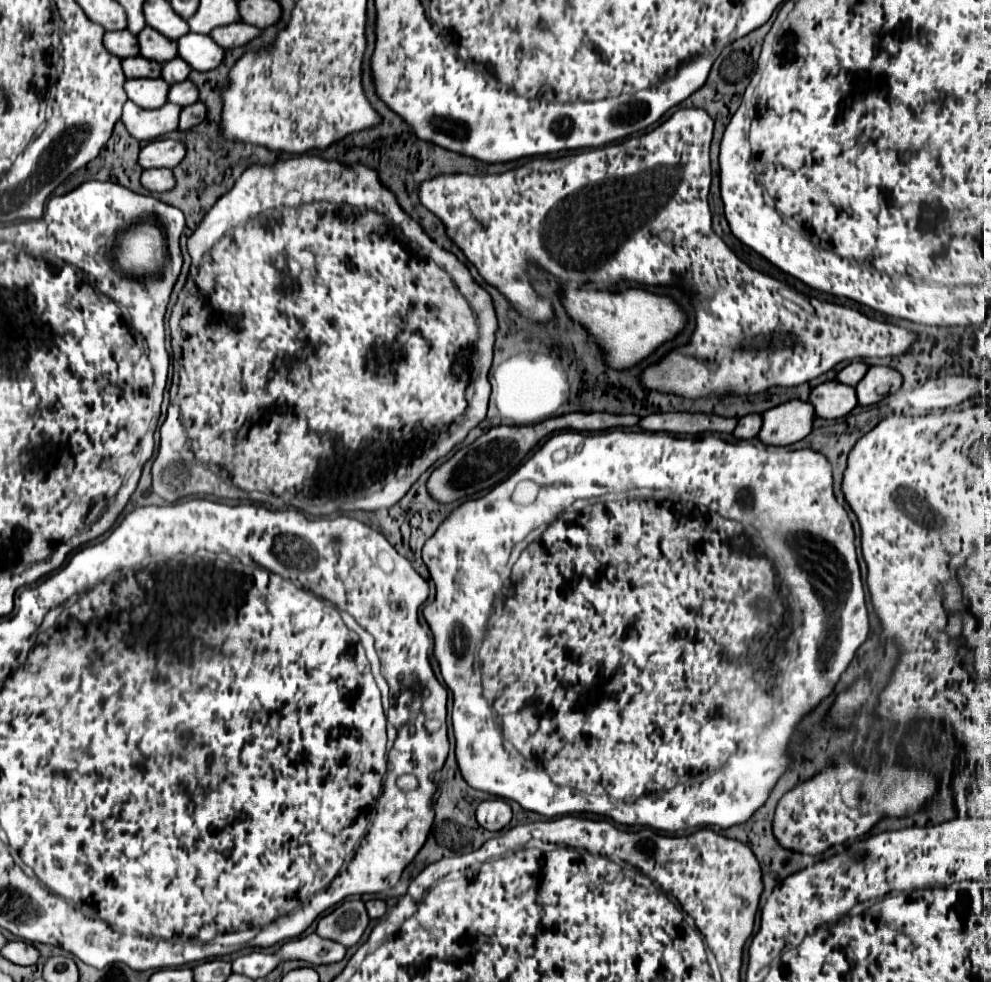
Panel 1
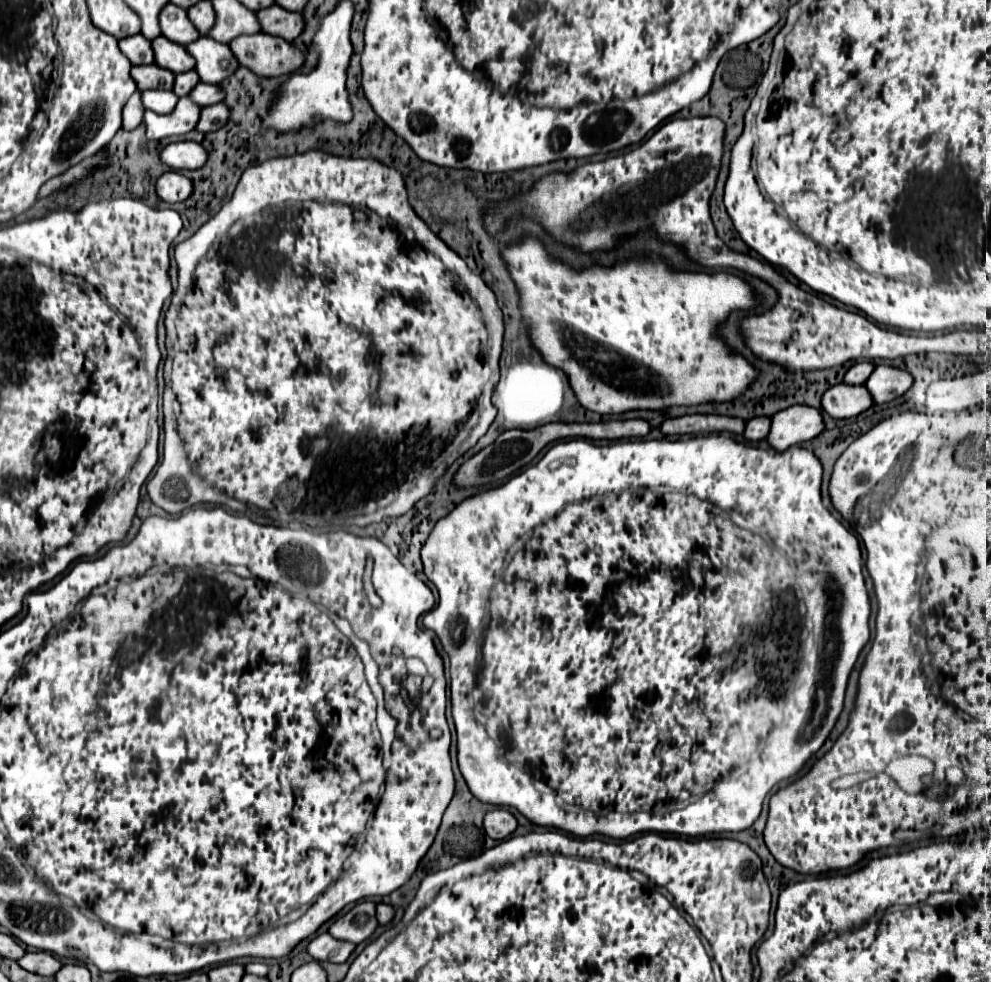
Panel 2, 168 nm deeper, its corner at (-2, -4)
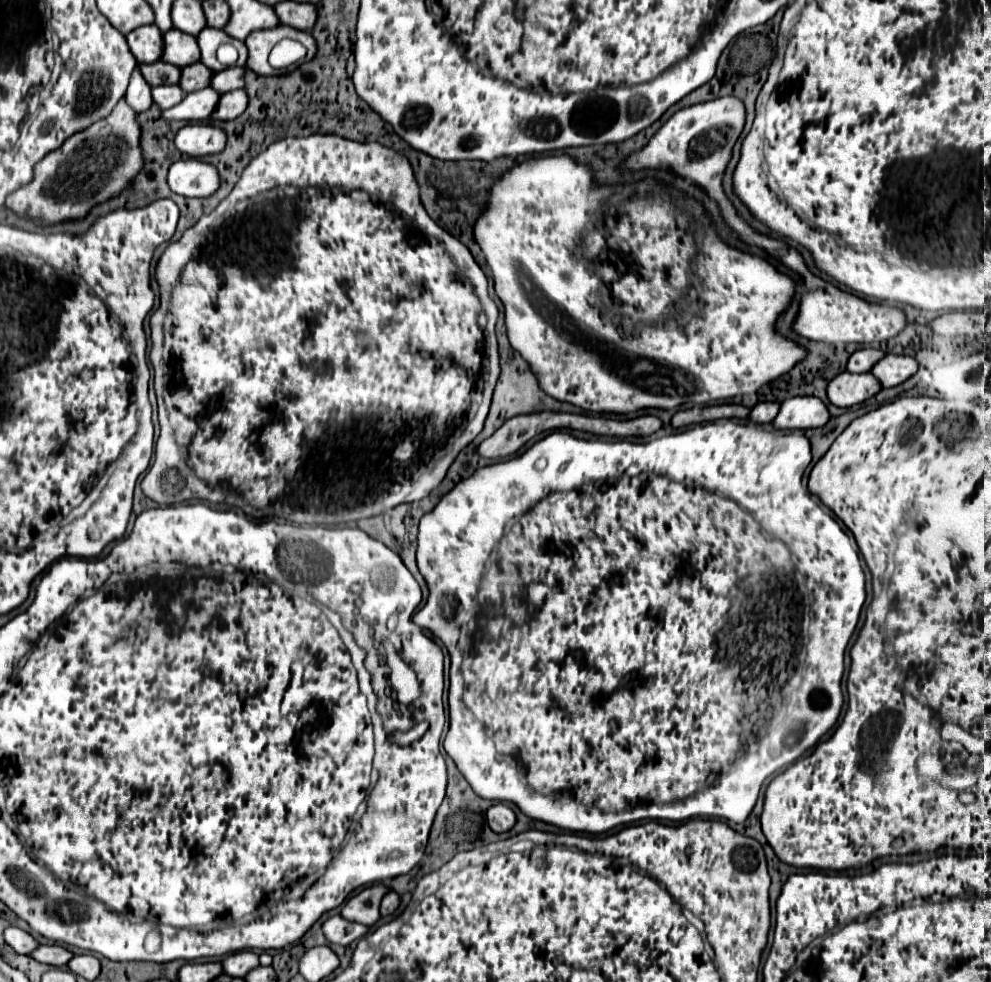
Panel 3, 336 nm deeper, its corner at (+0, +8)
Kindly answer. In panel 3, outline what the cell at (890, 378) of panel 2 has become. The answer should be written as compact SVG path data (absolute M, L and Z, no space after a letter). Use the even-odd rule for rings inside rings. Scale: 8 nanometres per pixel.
M886 355L872 369L872 375L878 377L882 387L896 387L910 379L918 371L918 363L908 355Z

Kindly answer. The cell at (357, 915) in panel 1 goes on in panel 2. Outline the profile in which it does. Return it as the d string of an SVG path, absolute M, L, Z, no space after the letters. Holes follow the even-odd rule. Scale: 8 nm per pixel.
M364 901L364 903L358 903L356 907L352 907L346 915L338 917L328 933L336 939L344 939L344 941L350 941L350 943L362 943L366 941L374 929L378 927L378 921L376 921L376 915L374 915L374 909L376 905L372 901Z

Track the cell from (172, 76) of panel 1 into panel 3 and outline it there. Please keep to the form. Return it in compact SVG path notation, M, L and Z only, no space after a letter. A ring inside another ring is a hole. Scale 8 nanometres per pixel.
M194 63L182 69L182 79L180 79L180 87L184 93L192 93L198 89L204 89L210 85L210 77L214 71L210 71L206 65L202 63Z

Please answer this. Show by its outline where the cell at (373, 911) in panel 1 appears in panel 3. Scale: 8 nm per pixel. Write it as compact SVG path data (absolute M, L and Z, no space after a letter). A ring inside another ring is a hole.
M390 891L390 893L382 899L382 905L380 905L380 913L382 913L382 917L392 915L392 913L398 909L398 905L400 905L400 895L394 893L394 891Z

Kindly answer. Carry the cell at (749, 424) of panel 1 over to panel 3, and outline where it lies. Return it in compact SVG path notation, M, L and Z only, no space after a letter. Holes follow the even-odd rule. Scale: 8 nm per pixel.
M772 401L758 403L758 405L750 411L750 419L752 419L754 423L772 423L774 417L778 415L778 409L780 409L780 403L772 403Z

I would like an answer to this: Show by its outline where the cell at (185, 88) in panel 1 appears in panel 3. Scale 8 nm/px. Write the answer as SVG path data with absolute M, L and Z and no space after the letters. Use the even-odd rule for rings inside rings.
M238 65L226 67L224 71L214 73L210 87L216 89L218 93L228 93L228 91L240 89L240 87L244 87L244 81L242 81L244 71L246 71L246 69L244 69L244 67L238 67Z

